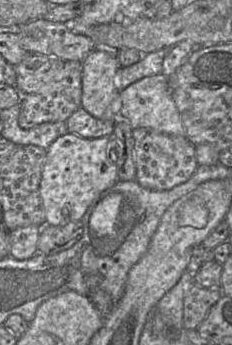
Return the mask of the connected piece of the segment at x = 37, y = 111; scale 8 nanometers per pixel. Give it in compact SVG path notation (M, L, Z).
M65 61L63 68L57 72L52 82L42 86L38 93L21 95L19 126L28 130L42 123L65 122L81 107L83 62Z

